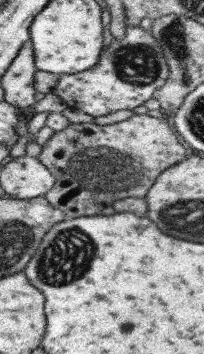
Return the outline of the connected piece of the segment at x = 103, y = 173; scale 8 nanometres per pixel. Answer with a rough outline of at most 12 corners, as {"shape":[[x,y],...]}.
{"shape":[[168,122],[69,124],[41,146],[53,176],[43,197],[143,198],[186,150]]}

